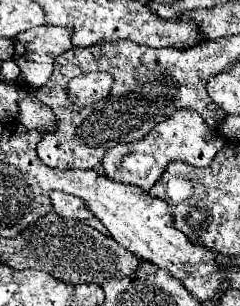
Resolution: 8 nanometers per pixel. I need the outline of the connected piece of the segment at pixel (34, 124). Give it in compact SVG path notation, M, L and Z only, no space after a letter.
M30 92L24 100L18 102L20 108L20 116L18 120L30 128L30 130L42 130L48 132L54 126L54 118L52 118L52 110L48 110L46 104L42 104L34 92Z

